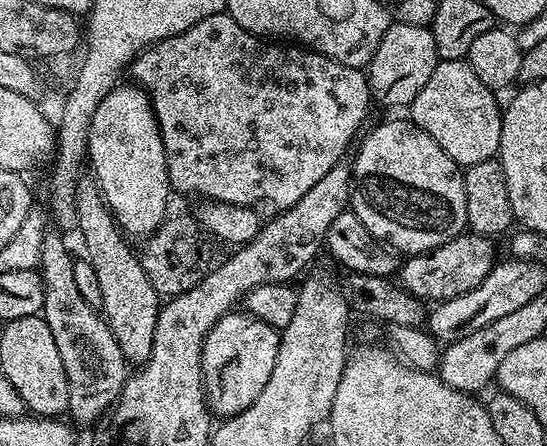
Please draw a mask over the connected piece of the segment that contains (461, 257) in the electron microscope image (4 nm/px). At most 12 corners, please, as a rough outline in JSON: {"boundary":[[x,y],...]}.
{"boundary":[[461,234],[404,258],[397,282],[442,301],[481,285],[496,262],[486,235]]}

